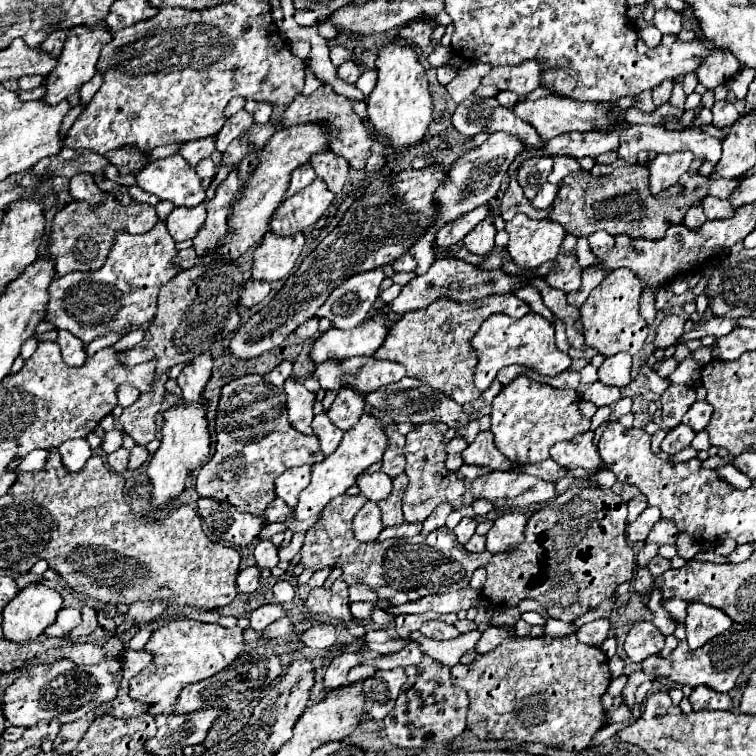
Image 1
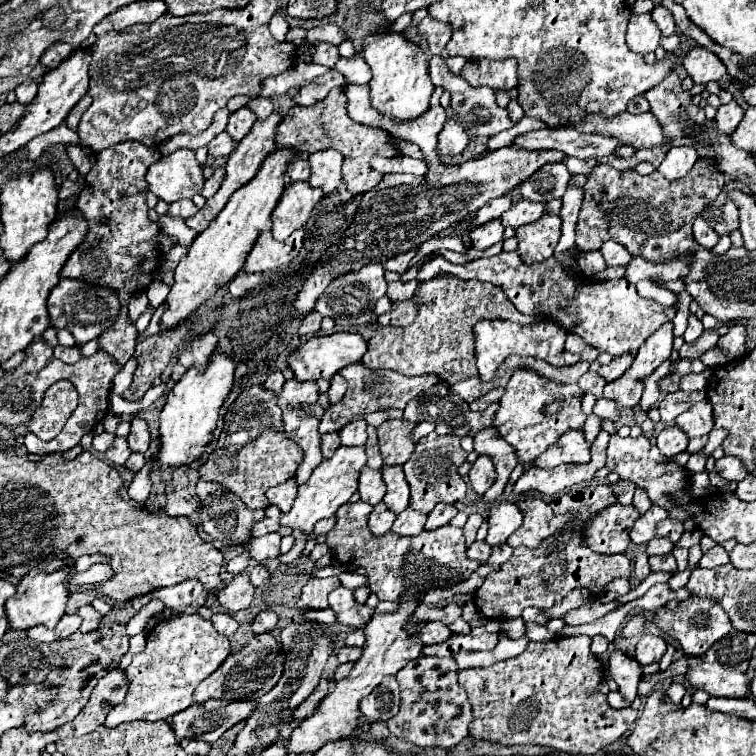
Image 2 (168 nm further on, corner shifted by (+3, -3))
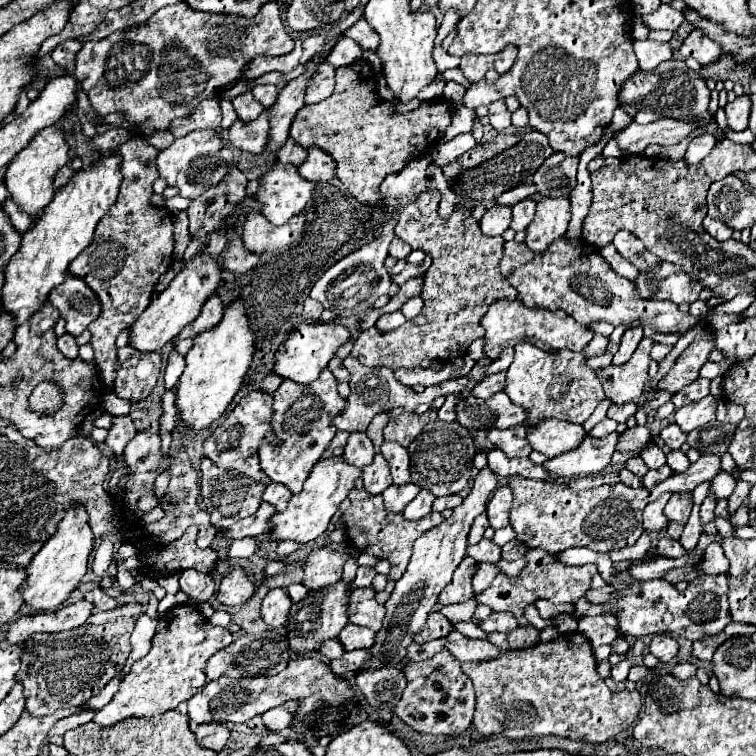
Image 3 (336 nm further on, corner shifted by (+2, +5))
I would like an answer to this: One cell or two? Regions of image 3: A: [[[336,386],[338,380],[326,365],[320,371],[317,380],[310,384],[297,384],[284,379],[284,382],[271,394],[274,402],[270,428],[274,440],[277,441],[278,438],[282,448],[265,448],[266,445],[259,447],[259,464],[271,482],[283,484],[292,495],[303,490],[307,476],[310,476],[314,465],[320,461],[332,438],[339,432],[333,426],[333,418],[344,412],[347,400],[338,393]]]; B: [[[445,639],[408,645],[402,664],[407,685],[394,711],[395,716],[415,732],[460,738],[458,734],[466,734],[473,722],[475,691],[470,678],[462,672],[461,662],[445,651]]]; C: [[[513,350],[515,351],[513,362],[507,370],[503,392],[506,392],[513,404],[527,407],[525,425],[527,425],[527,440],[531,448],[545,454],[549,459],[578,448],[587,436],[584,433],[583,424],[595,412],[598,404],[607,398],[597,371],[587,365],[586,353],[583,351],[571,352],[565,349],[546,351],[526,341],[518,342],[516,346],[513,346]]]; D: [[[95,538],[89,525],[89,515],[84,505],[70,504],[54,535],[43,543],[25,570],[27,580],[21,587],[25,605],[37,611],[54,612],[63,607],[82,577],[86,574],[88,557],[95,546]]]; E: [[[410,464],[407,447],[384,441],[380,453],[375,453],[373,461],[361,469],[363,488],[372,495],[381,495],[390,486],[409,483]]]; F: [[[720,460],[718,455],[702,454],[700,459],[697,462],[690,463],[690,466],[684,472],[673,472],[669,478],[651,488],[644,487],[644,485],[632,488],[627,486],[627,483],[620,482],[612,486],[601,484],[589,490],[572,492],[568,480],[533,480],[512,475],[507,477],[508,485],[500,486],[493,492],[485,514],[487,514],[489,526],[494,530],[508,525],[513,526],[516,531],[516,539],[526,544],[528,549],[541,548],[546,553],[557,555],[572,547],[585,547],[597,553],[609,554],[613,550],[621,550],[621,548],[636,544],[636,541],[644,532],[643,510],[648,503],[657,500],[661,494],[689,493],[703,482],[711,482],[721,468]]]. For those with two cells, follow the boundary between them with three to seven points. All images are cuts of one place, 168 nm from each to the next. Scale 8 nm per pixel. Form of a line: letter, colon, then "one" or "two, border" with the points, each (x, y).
A: one
B: two, border (443, 649), (421, 661), (405, 659)
C: two, border (582, 425), (563, 418), (547, 418), (535, 426), (527, 427)
D: one
E: two, border (380, 452), (388, 464), (393, 484)
F: two, border (508, 485), (512, 495), (508, 515), (509, 524)

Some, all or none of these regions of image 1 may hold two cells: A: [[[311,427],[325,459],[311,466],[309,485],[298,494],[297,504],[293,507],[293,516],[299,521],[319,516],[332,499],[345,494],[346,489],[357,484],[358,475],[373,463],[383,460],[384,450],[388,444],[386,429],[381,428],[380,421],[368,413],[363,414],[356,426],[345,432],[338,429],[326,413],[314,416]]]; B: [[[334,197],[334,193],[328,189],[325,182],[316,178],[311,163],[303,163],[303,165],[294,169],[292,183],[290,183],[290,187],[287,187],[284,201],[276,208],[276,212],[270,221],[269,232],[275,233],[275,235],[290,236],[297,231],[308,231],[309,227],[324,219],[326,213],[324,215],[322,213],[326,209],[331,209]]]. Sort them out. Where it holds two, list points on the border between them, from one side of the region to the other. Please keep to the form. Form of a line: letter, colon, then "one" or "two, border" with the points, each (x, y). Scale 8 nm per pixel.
A: two, border (344, 432), (337, 446), (330, 454), (325, 456)
B: two, border (317, 178), (314, 178), (306, 186), (285, 198)

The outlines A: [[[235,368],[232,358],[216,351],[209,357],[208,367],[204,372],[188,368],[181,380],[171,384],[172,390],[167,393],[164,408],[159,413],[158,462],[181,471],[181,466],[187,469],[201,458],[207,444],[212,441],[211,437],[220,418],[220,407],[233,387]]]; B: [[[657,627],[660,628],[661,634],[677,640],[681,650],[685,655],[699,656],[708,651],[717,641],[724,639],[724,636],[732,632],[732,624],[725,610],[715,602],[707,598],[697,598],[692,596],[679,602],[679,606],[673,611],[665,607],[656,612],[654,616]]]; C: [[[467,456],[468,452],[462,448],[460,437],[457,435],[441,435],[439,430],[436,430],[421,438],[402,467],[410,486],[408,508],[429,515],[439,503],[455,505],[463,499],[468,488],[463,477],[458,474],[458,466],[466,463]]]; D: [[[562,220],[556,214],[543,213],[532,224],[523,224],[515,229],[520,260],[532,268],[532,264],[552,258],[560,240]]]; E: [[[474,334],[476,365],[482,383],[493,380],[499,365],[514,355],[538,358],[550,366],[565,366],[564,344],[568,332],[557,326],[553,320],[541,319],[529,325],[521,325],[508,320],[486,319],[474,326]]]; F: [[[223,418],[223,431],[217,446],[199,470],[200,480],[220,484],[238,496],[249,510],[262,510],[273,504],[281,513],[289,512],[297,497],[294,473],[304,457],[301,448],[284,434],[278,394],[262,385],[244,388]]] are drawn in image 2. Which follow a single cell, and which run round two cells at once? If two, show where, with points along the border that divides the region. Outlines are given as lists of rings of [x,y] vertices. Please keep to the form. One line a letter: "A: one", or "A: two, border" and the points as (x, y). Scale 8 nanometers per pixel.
A: one
B: one
C: one
D: one
E: one
F: two, border (293, 477), (273, 485), (266, 491), (265, 495), (270, 503)

